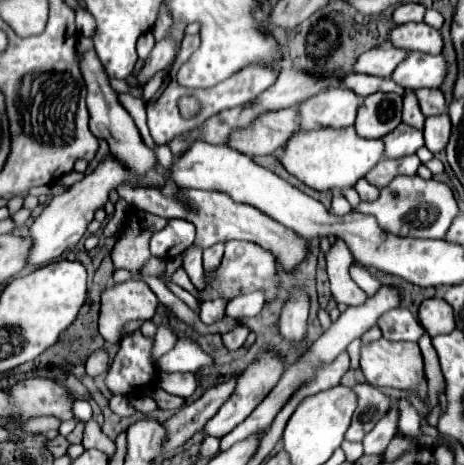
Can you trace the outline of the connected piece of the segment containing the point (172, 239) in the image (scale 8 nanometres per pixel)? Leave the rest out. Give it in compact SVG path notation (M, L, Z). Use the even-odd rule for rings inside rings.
M169 220L169 224L151 236L151 254L153 256L179 256L195 240L195 228L187 220Z

